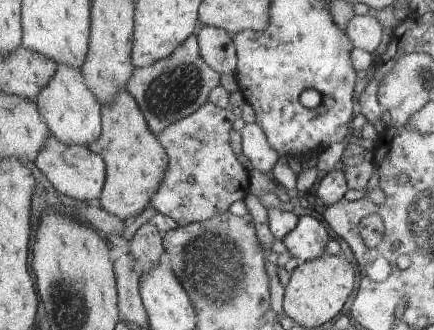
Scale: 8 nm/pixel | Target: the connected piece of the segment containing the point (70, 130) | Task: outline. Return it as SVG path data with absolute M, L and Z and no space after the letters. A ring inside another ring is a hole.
M58 65L53 81L42 89L38 100L40 113L50 128L51 135L58 137L61 142L79 142L89 146L92 141L99 139L103 132L102 105L95 93L92 93L85 81L83 69L80 67L68 67Z

